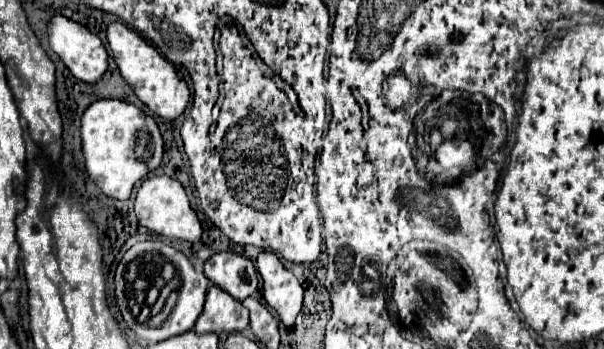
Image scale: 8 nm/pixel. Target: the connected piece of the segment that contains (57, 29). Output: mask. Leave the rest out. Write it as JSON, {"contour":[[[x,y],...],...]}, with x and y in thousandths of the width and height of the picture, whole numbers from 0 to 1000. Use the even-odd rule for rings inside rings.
{"contour":[[[89,46],[79,69],[79,109],[83,109],[83,138],[99,160],[99,172],[109,183],[109,195],[129,229],[136,229],[142,241],[156,241],[179,201],[179,149],[175,149],[169,115],[159,97],[152,97],[142,74],[119,63],[106,46]]]}

